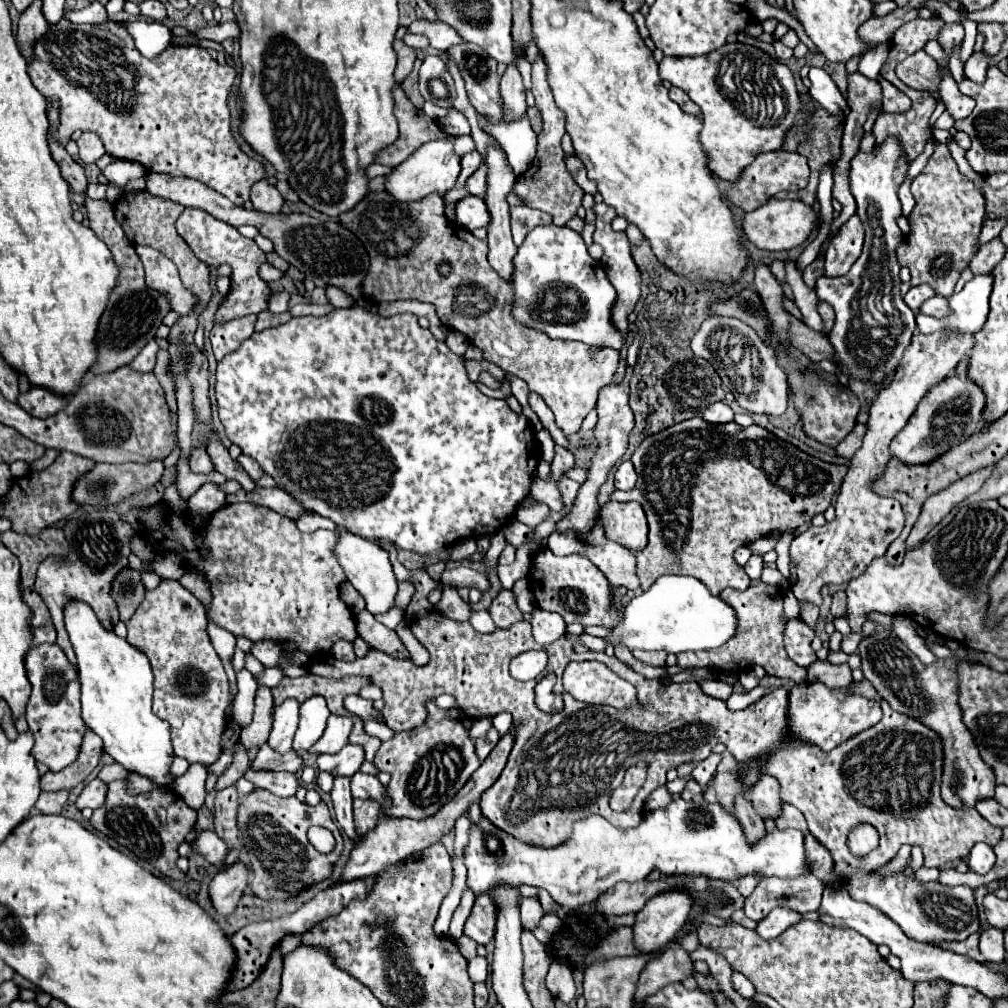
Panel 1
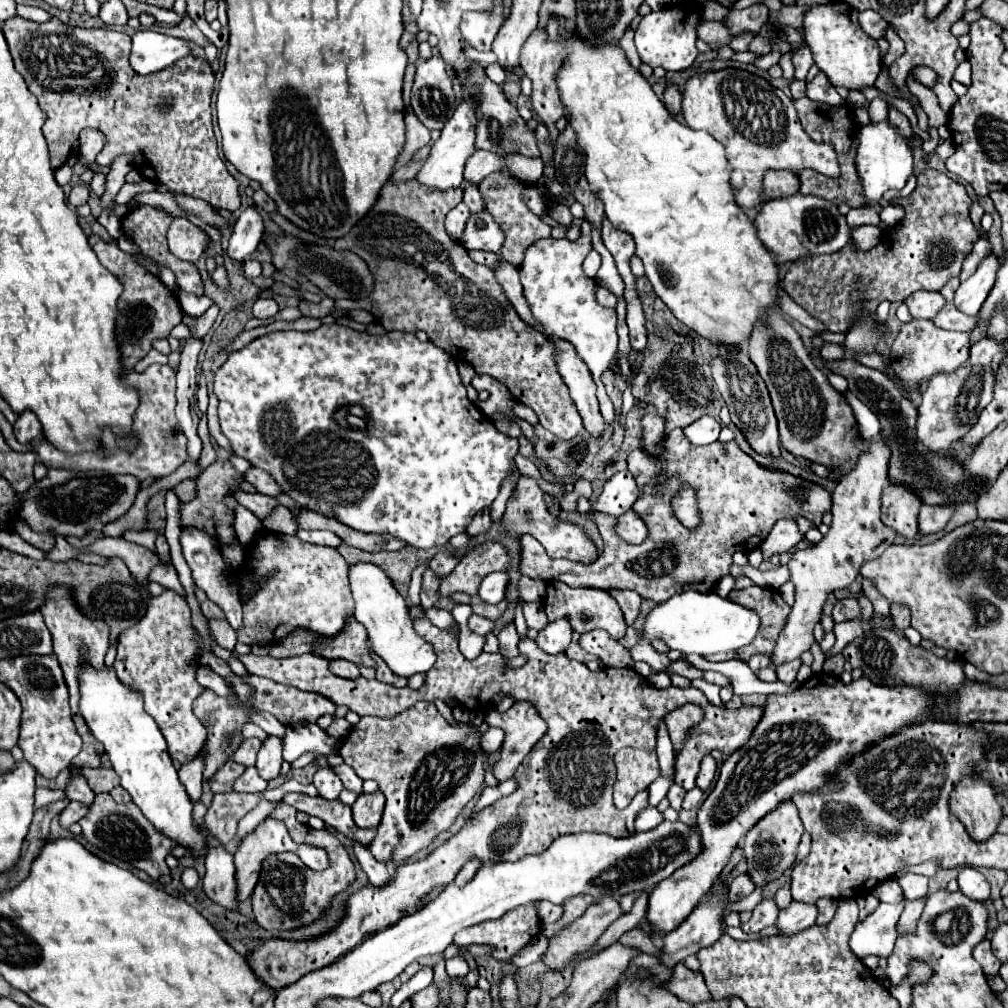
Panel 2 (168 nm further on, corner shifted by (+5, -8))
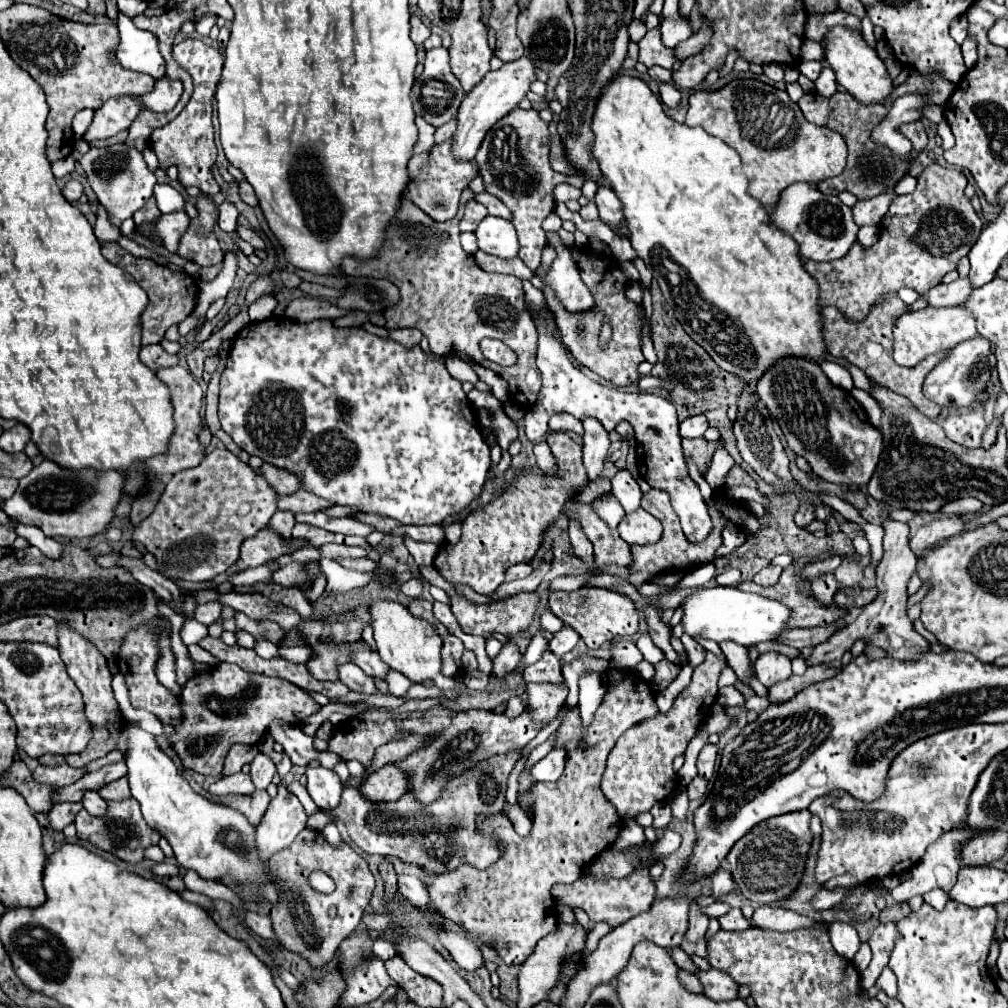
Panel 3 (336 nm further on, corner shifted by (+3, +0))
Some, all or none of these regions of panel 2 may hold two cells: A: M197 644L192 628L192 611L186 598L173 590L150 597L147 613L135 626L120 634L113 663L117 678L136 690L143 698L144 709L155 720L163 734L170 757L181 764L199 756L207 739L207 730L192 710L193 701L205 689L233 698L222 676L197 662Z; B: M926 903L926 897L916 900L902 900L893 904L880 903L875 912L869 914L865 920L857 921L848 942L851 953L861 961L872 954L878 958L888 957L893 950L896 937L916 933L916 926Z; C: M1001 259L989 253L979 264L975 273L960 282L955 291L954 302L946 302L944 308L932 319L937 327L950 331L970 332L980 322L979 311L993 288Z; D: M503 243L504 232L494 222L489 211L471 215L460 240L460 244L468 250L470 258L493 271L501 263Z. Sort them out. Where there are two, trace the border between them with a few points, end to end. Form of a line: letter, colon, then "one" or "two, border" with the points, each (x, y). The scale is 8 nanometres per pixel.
A: two, border (199, 664), (195, 670), (195, 678), (206, 688)
B: two, border (904, 900), (902, 912), (895, 925), (897, 936)
C: two, border (954, 302), (954, 305), (960, 311), (972, 316), (978, 315)
D: two, border (468, 251), (470, 249), (483, 249), (499, 255)

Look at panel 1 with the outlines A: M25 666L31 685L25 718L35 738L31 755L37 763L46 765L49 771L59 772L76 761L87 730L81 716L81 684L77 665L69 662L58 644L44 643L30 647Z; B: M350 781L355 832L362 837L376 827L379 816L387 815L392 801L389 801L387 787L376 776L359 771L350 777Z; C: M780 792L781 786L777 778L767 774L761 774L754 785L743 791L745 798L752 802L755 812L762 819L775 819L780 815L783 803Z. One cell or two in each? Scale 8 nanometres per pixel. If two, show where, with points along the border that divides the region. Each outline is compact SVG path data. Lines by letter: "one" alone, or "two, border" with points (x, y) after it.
A: one
B: two, border (353, 799), (372, 799), (378, 805), (381, 814)
C: one

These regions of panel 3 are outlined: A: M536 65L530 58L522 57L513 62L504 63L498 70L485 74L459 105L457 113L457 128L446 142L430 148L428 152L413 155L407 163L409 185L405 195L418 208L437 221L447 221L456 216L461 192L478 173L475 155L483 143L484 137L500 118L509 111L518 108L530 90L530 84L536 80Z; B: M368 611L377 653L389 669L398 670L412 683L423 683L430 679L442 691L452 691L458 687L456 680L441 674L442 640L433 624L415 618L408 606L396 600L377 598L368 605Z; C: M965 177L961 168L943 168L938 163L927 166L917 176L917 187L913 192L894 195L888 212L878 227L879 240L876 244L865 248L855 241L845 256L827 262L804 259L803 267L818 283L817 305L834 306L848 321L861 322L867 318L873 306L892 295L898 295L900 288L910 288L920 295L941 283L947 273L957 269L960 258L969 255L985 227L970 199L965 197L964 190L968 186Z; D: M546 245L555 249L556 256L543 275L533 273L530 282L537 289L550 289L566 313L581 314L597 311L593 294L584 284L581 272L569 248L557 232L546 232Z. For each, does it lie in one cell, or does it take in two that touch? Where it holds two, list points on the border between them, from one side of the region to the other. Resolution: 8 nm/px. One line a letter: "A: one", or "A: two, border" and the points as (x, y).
A: two, border (450, 139), (450, 153), (457, 160), (473, 161)
B: one
C: one
D: one

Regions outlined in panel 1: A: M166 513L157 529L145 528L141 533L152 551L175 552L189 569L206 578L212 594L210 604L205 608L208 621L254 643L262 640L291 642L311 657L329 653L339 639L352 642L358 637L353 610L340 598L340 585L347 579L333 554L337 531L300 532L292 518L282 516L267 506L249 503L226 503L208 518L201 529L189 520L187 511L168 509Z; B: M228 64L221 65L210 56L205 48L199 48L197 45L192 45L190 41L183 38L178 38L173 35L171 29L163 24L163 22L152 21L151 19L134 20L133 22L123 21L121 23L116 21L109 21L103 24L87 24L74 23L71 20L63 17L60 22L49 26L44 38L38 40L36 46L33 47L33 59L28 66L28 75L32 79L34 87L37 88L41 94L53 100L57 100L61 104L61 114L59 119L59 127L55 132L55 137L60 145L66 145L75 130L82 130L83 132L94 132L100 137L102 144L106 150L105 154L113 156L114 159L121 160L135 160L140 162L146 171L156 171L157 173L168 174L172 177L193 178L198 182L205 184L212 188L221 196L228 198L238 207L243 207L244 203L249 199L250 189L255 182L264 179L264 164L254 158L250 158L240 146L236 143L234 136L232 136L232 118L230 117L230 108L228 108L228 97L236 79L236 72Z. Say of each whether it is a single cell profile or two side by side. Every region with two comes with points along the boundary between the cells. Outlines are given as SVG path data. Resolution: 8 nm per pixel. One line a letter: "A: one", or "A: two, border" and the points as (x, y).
A: one
B: two, border (122, 23), (131, 36), (135, 47), (148, 58), (153, 58), (170, 45), (191, 44)

